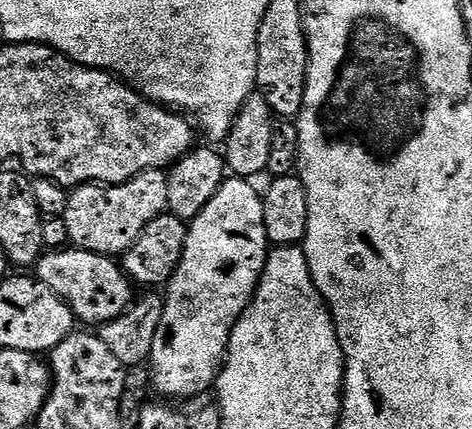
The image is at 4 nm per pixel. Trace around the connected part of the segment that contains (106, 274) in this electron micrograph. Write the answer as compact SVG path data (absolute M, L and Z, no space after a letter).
M67 246L43 251L36 265L36 279L59 296L86 326L101 326L120 318L136 299L135 285L115 257L101 256L83 248Z

